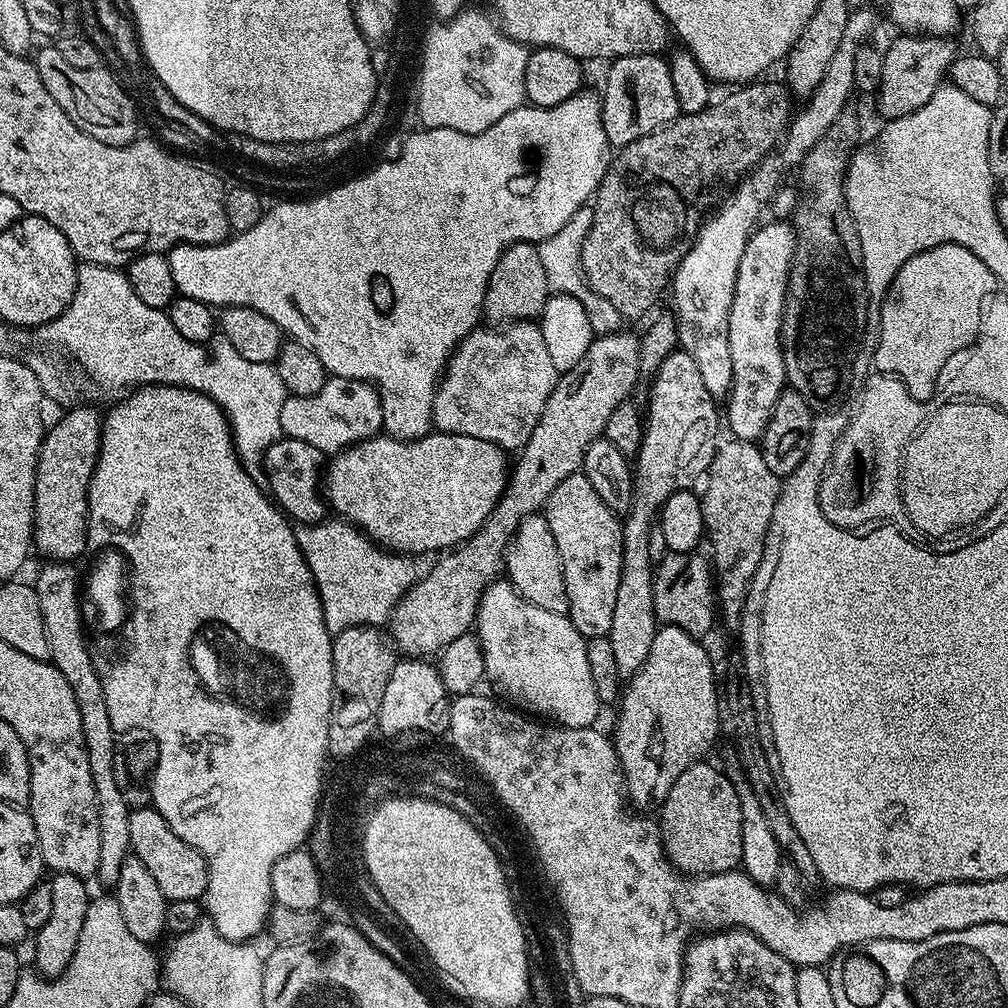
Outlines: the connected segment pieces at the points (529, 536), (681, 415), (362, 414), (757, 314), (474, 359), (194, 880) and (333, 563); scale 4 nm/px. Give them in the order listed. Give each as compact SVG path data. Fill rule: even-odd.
M547 515L528 516L520 523L520 529L506 553L506 579L520 591L522 598L526 598L534 606L551 612L567 613L564 567L560 561L558 546L554 542L554 534L550 534Z
M675 350L670 352L669 356L662 362L660 368L657 369L655 375L651 377L652 389L648 392L648 412L646 408L646 419L644 420L644 437L642 438L642 446L640 451L634 457L634 491L632 494L632 505L629 506L626 515L622 520L624 530L624 541L622 542L622 578L618 580L618 599L614 602L614 619L610 621L610 630L607 638L610 642L610 647L614 649L614 658L618 661L618 674L621 678L630 678L641 668L646 662L646 654L650 654L650 646L654 643L654 634L658 627L656 611L654 610L654 586L652 585L652 577L654 575L654 565L650 560L649 555L649 537L652 524L657 523L660 508L666 502L666 498L670 498L670 494L675 492L686 492L695 489L701 483L702 477L707 473L708 467L712 465L712 459L718 447L718 439L716 440L716 427L721 427L722 416L716 413L717 397L710 394L710 390L706 390L706 385L702 382L702 373L698 371L698 366L694 362L694 358L690 358L690 354L683 350Z
M328 376L318 394L289 395L282 402L280 421L287 439L307 442L325 454L335 454L352 444L371 440L384 426L379 392L365 380L347 380L341 376Z
M761 223L742 250L738 278L734 282L734 302L730 306L730 362L734 366L732 390L726 397L726 428L737 440L759 441L770 422L778 398L786 390L784 351L780 345L780 327L788 293L788 271L796 249L796 233L791 223Z
M518 320L507 326L478 326L456 347L455 352L448 359L440 382L436 386L436 397L434 398L434 406L432 407L433 425L441 432L466 434L470 438L482 438L486 442L494 442L499 448L505 450L511 450L511 448L519 450L523 448L524 443L530 438L530 434L534 434L534 426L538 426L538 418L542 418L542 406L546 406L546 398L550 398L557 379L558 373L553 360L550 359L550 350L546 350L546 338L542 338L542 330L539 323L531 320Z
M151 806L145 808L133 807L130 811L130 852L136 856L150 870L154 882L158 882L158 890L162 890L165 898L170 900L200 900L208 891L208 867L194 850L158 814L158 810Z
M328 518L319 524L296 524L295 530L298 550L302 550L310 566L320 593L324 621L333 634L354 626L387 625L397 602L418 579L418 572L407 555L380 547L343 518Z

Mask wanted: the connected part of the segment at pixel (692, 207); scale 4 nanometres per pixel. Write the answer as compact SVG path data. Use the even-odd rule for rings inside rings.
M760 78L755 82L749 82L743 86L737 87L729 94L725 100L709 103L708 107L695 112L693 116L685 116L683 114L671 120L669 124L664 124L658 130L654 130L650 134L646 134L642 138L638 138L638 142L630 142L625 148L619 149L615 153L614 159L608 165L608 172L602 178L600 187L597 188L594 197L594 203L590 208L592 225L586 234L586 242L582 242L582 270L584 271L584 280L598 294L602 294L602 298L606 298L606 302L614 305L614 310L618 310L618 314L625 321L636 320L639 316L644 316L656 303L660 300L660 295L665 295L666 289L669 287L672 279L672 273L676 267L682 262L682 258L692 246L692 241L696 238L696 233L700 230L700 225L705 219L704 204L708 204L712 200L712 187L716 184L716 179L721 176L724 180L735 181L737 178L743 177L752 171L765 156L769 155L777 147L778 141L785 135L786 129L794 115L793 97L790 95L787 87L783 83L775 84L769 78Z

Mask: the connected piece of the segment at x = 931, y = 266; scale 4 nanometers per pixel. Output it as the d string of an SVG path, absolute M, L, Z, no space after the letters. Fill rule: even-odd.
M939 244L914 254L914 258L898 270L879 305L880 332L874 342L882 342L882 346L890 348L894 344L896 352L908 350L914 362L926 370L926 362L940 362L940 356L948 352L948 338L942 334L948 334L948 328L952 328L952 308L958 308L958 300L987 301L995 288L998 288L998 281L990 266L966 246Z

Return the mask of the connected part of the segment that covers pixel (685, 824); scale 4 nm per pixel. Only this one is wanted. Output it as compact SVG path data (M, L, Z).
M708 763L692 764L682 770L678 782L670 786L670 794L659 805L664 852L676 869L690 876L731 872L742 858L742 810L736 786L727 771L719 772Z

